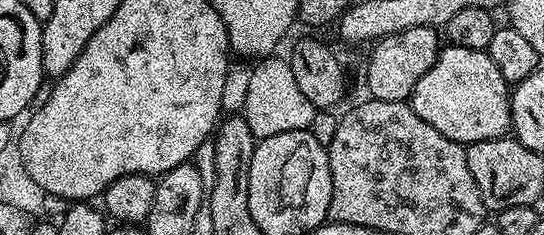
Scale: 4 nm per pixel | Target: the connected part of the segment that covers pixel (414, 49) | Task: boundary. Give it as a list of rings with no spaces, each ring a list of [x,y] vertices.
[[[434,26],[405,28],[405,32],[397,32],[378,39],[370,47],[371,55],[367,58],[368,95],[377,100],[407,102],[413,88],[417,88],[417,80],[421,80],[421,76],[425,76],[425,72],[433,68],[440,49],[441,34]]]

